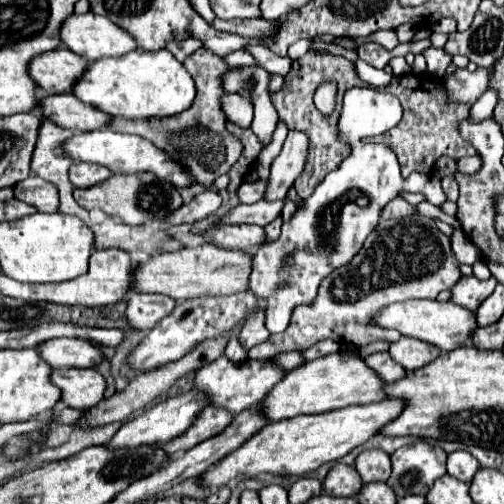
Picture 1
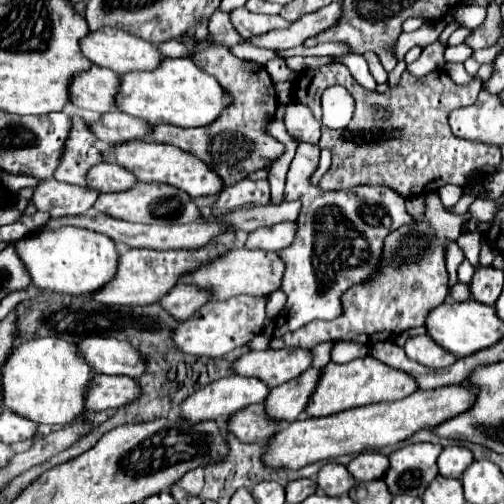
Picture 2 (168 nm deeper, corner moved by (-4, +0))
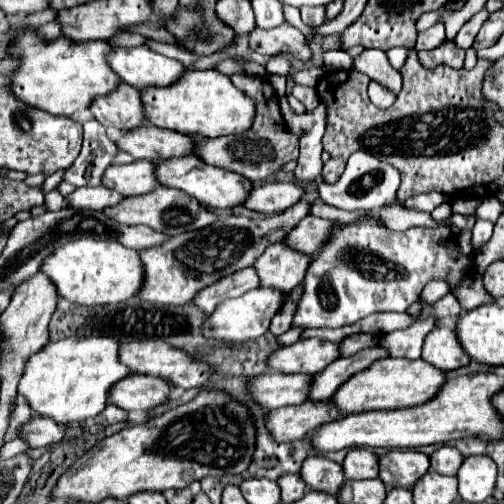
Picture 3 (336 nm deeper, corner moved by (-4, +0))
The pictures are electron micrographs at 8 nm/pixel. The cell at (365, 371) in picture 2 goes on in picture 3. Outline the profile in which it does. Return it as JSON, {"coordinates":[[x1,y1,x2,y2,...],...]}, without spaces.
{"coordinates":[[384,357,376,359,364,371,358,371,346,383,342,383,330,401,346,415,374,409,404,409,426,403,438,393,440,385,444,385,444,371,432,367,424,359,410,361,410,359]]}

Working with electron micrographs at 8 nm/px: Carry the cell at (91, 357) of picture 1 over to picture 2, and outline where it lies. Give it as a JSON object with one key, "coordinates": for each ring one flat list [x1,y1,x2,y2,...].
{"coordinates":[[86,337,78,341,78,349,98,373,138,379,138,375,144,375,146,371,144,357,128,341,114,337]]}

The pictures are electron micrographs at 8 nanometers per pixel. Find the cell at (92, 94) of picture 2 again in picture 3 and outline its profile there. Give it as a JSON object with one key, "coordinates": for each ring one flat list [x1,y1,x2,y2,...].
{"coordinates":[[124,81,108,95,96,97,90,105,90,113,102,125,116,127,122,131,138,127,144,123,140,91,130,87]]}

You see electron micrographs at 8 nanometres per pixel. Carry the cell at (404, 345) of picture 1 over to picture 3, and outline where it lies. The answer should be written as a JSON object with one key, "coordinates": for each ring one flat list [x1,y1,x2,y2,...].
{"coordinates":[[436,327,426,335,422,345,422,359,442,371,464,367,470,361,460,343,456,343,454,331,448,327]]}

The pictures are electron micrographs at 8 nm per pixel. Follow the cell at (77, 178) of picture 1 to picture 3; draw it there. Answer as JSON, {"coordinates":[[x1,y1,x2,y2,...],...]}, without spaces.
{"coordinates":[[132,161,128,165,110,165,102,175,102,185,124,197,144,195,158,187,152,161]]}

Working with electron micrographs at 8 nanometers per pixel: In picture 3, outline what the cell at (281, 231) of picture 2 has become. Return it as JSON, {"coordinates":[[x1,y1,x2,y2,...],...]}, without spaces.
{"coordinates":[[308,215,296,227,292,227,280,243,284,243,286,247,290,247,298,253,314,255,316,247,320,247,320,243,324,243,324,239,328,239,332,227,334,227,332,221,324,221,324,219]]}

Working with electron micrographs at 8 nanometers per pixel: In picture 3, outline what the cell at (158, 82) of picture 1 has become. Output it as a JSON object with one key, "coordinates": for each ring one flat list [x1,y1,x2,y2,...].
{"coordinates":[[184,69,176,83,168,87,146,87,140,91,144,105,144,121,156,127,172,129,184,135,220,137,238,135,252,125,254,103,232,81,218,71,198,71]]}

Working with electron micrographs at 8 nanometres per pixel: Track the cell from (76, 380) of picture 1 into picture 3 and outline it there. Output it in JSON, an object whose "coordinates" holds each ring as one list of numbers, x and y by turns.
{"coordinates":[[128,375,110,389,110,403,124,411,150,411,166,401,170,385,148,375]]}

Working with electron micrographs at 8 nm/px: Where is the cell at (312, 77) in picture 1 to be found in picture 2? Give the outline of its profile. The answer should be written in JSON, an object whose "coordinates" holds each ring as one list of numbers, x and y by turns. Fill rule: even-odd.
{"coordinates":[[330,63,312,71,312,79,300,75,296,87,296,99,306,101,314,117,320,119,320,97,324,89,332,85,344,85,356,99,354,119,344,131,332,131,326,127,322,133,320,147,332,151,332,167,320,179,324,191,346,191,356,185,376,185,384,183,392,187,404,199,426,195,440,189,446,183,466,187,484,179,484,167,500,167,502,157,496,145,472,143,470,139,460,139,452,133,448,125,450,111,458,107,472,105,482,89,480,79,472,79,468,85,458,85,450,79,446,71,434,71,424,77,414,77,404,71,400,87,388,93,370,93,352,79,348,67,340,63],[370,107,388,107,390,117,386,121,374,123]]}

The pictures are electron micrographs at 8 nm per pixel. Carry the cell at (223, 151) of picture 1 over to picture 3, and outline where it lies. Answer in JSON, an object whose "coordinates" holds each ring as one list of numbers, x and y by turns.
{"coordinates":[[234,73,230,75,230,81,256,101,256,117,252,121,252,127,242,135,226,135,216,139,194,137,194,151,208,165,240,173,250,181,262,181,268,175,276,173,284,163,298,159,298,139,284,125,282,113,278,111,278,95,266,79,250,77,246,73]]}

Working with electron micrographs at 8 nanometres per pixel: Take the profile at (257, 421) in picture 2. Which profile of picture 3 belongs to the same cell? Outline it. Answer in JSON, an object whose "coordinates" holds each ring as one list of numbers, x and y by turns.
{"coordinates":[[328,401,328,405,302,403,270,411,264,425,274,441,296,441,310,435,320,423,328,423,328,419,338,419,340,415,332,401]]}

